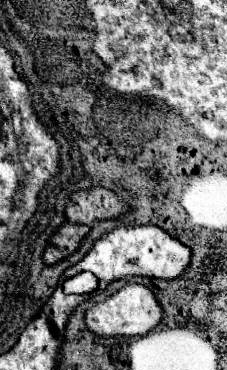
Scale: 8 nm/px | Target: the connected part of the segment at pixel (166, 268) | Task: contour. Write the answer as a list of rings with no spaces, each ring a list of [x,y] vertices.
[[[120,224],[98,238],[86,256],[78,262],[78,270],[88,270],[98,278],[98,286],[104,290],[112,280],[124,276],[148,276],[148,278],[176,278],[190,262],[190,248],[180,240],[164,232],[154,224]]]

